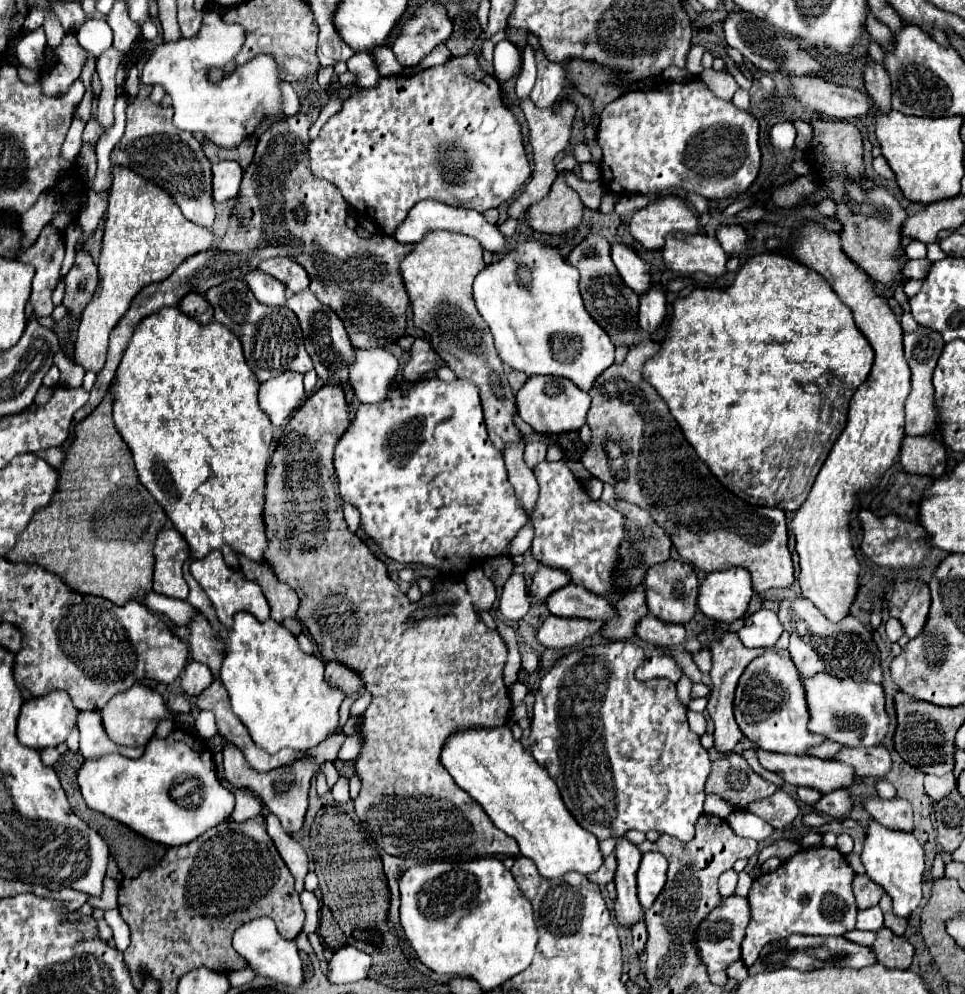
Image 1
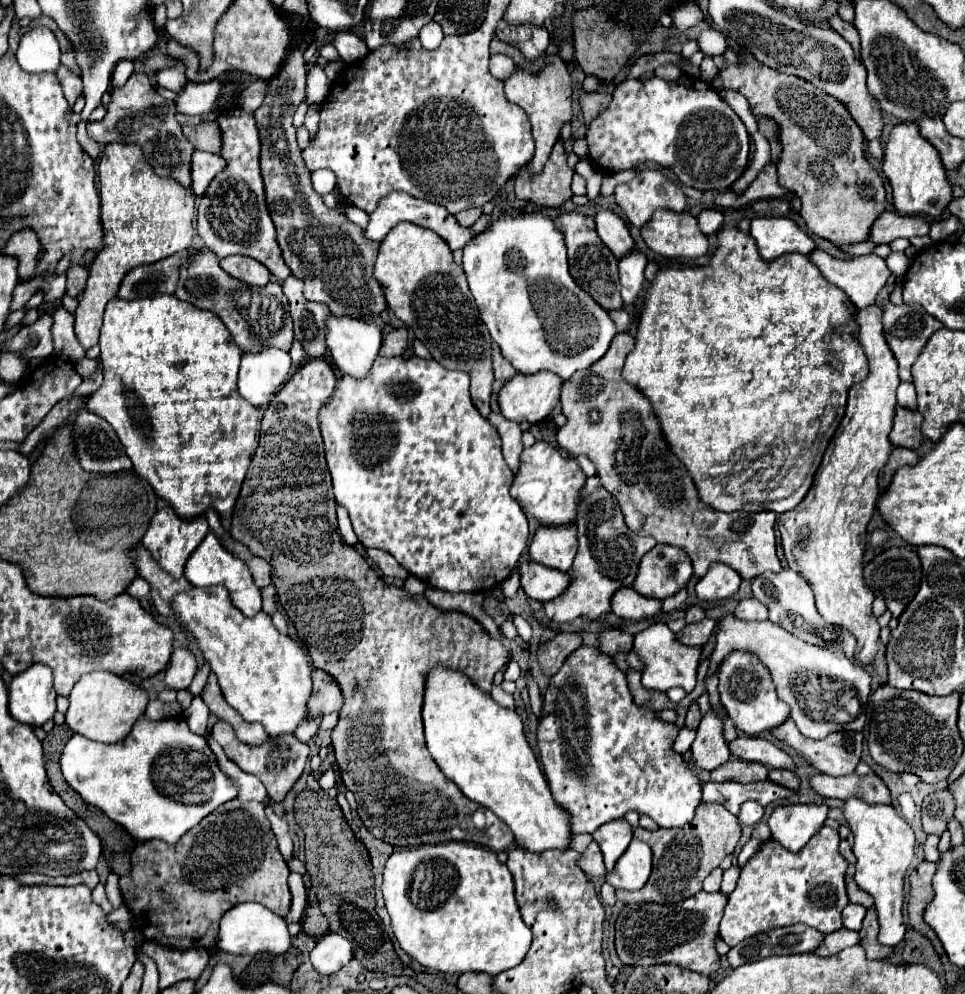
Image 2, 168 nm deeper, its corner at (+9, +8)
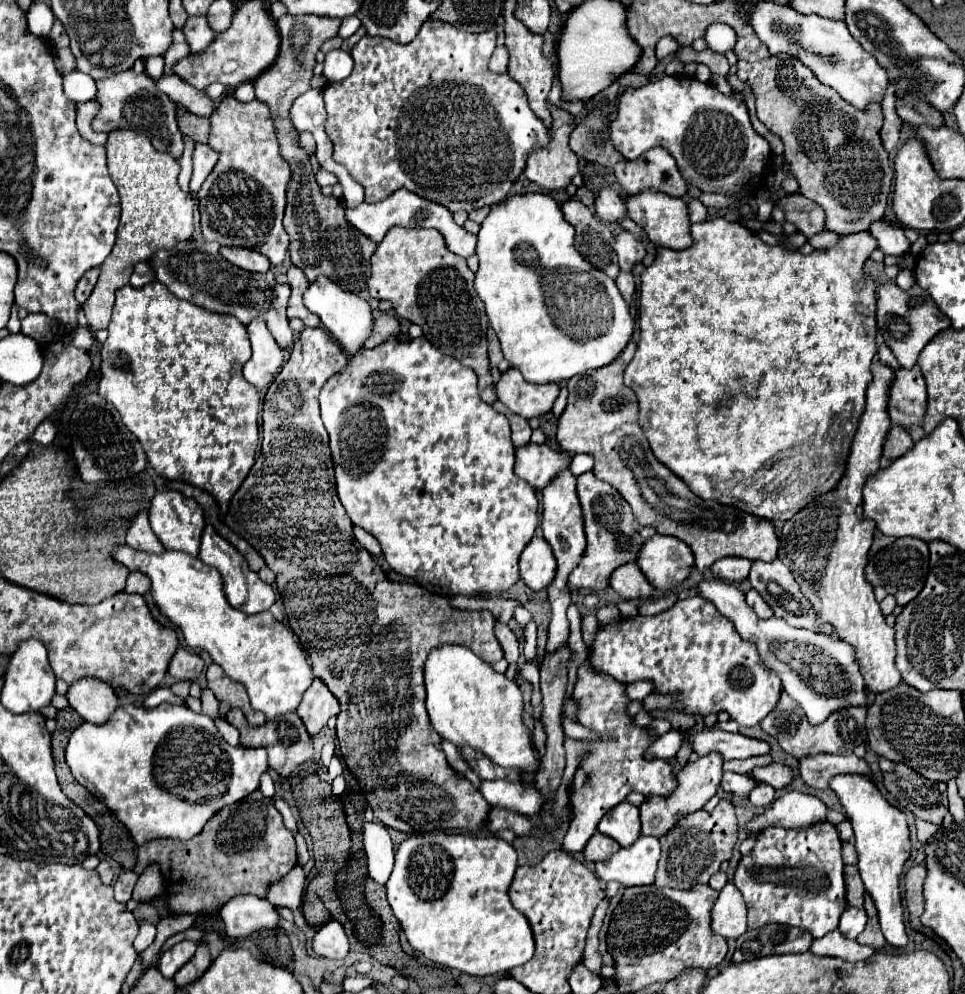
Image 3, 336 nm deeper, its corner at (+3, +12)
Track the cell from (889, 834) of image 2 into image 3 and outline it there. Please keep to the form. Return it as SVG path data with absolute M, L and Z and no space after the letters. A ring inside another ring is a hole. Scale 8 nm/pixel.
M835 775L829 781L829 787L839 797L851 825L855 831L855 847L859 853L857 869L865 883L865 891L873 897L875 907L879 911L881 931L887 939L887 943L903 947L907 943L905 923L903 923L903 907L901 907L901 895L899 895L899 877L903 871L905 861L911 853L909 843L909 827L905 815L889 805L879 789L869 781L867 775Z

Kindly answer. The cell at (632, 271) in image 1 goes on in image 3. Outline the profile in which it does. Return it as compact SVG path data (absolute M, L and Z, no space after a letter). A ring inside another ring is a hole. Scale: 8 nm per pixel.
M603 187L597 195L595 195L595 213L599 219L607 221L607 223L615 223L617 219L625 217L625 201L623 197L619 197L619 193L611 187Z

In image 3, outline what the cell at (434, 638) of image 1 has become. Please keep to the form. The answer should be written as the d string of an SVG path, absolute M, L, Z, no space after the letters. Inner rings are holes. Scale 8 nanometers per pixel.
M303 329L299 333L289 361L265 393L261 455L233 495L225 523L257 549L275 573L287 621L309 653L313 677L321 679L341 703L341 713L337 715L339 751L347 769L365 787L365 799L375 811L375 821L413 835L429 831L479 833L491 807L471 781L461 779L447 765L441 737L431 729L425 709L423 665L429 651L443 643L469 647L485 663L499 661L503 657L501 645L493 633L497 619L489 611L455 609L447 597L433 595L417 583L389 581L383 569L375 569L375 559L369 551L357 543L353 523L337 499L329 437L319 417L319 391L347 361L349 355L325 329Z

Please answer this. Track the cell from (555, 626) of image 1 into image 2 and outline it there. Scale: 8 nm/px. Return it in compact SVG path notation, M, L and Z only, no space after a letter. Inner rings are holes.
M597 475L587 479L583 497L585 499L579 507L579 519L575 523L579 549L569 571L575 583L571 583L571 587L559 599L543 605L547 617L555 623L571 623L577 617L603 619L611 611L611 597L615 595L615 591L633 585L641 557L657 545L655 539L635 535L627 527L617 499L607 493Z

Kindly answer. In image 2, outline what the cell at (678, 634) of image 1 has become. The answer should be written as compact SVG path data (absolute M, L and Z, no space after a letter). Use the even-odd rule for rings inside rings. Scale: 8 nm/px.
M629 587L627 591L617 591L615 599L611 599L611 607L613 607L613 613L621 619L643 621L643 619L655 617L661 611L661 601L643 597Z

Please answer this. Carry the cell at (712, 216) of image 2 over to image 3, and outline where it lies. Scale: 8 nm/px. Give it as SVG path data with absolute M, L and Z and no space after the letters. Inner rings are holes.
M691 199L691 201L687 203L687 209L689 209L689 221L691 221L691 223L701 223L701 221L705 221L705 217L707 217L707 207L705 207L699 199Z

